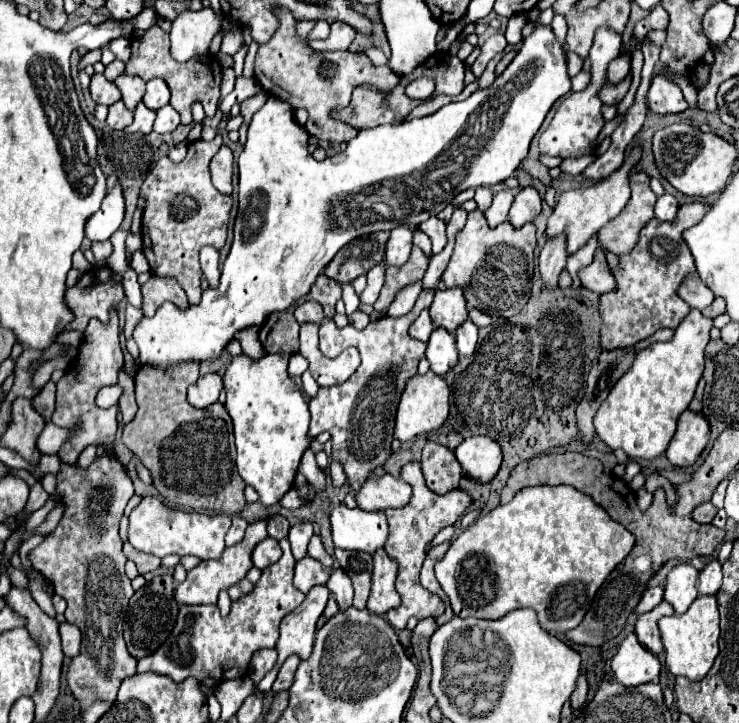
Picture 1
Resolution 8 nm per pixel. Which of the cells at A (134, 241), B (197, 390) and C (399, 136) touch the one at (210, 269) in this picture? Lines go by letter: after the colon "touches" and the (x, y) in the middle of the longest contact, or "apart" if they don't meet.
A: apart
B: apart
C: touches (218, 280)

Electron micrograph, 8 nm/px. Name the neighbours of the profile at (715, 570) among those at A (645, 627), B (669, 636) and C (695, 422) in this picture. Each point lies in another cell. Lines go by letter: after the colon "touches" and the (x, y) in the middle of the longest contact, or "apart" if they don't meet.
A: apart
B: touches (706, 594)
C: apart

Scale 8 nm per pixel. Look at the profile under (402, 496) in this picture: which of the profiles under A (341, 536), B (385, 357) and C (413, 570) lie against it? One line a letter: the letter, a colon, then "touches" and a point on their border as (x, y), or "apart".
A: touches (370, 510)
B: touches (363, 482)
C: touches (409, 498)

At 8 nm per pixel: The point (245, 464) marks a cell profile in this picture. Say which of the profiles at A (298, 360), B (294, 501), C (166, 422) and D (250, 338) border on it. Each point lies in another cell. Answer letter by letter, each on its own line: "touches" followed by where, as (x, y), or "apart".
A: touches (287, 368)
B: touches (285, 493)
C: touches (234, 445)
D: touches (252, 357)

